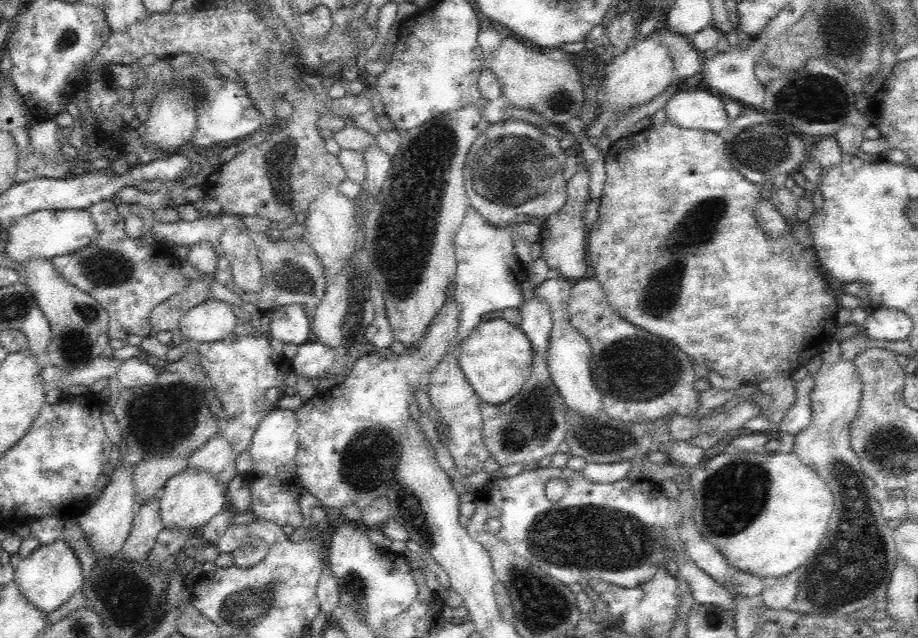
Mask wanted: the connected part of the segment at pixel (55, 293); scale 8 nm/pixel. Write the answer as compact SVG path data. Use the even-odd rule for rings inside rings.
M38 258L24 262L23 276L28 289L34 293L36 303L50 323L52 342L44 352L44 362L58 366L60 369L79 367L103 356L108 346L109 314L98 301L86 292L68 284L56 272L50 260Z

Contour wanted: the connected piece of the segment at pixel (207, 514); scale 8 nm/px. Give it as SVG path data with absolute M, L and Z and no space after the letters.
M184 470L171 476L158 497L161 523L168 530L190 530L208 524L216 514L225 510L226 485L211 474L197 470Z

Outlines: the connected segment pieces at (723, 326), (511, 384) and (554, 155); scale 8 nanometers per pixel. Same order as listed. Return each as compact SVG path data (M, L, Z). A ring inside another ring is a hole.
M664 121L651 125L641 132L631 134L620 141L605 146L606 176L601 192L598 220L590 227L588 234L588 254L594 267L594 276L605 292L607 301L615 313L646 332L672 341L682 350L692 363L704 364L709 371L725 378L737 378L744 384L760 384L774 378L776 374L791 376L794 371L809 366L815 358L820 358L824 348L835 338L839 291L827 279L822 267L812 261L816 259L813 245L804 246L790 232L779 237L772 237L757 224L754 208L760 198L762 184L748 182L740 171L732 166L725 153L725 141L720 133L684 129ZM668 192L678 192L680 198L666 198Z
M503 317L480 322L460 341L458 362L480 401L502 404L519 393L532 372L534 351L524 331Z
M499 120L492 123L489 128L486 128L478 136L477 140L472 144L465 160L463 179L465 184L466 194L469 196L471 205L476 208L481 216L492 225L508 225L518 214L528 215L528 217L542 218L543 220L552 216L552 214L560 211L560 208L566 204L567 200L567 182L562 176L562 164L564 164L565 152L559 147L559 142L556 138L545 133L543 128L536 125L528 124L523 120Z

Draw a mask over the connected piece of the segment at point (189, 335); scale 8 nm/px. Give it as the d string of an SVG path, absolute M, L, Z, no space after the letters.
M209 298L191 308L179 322L185 340L212 343L224 340L237 327L237 314L225 301Z

